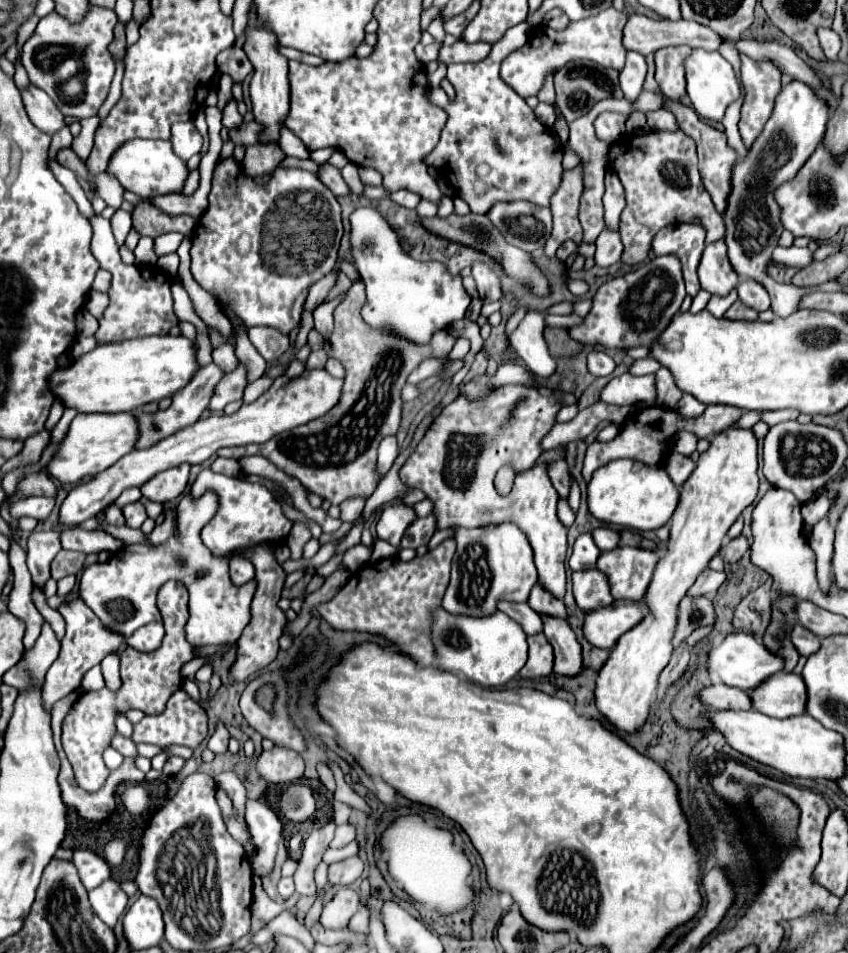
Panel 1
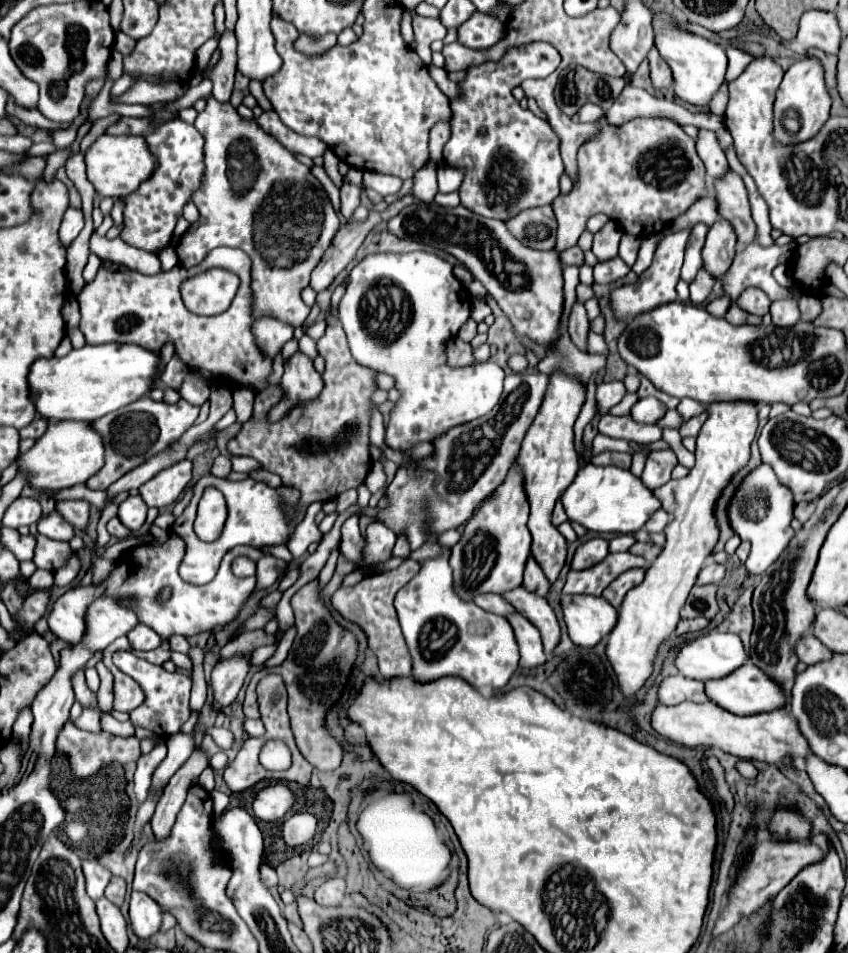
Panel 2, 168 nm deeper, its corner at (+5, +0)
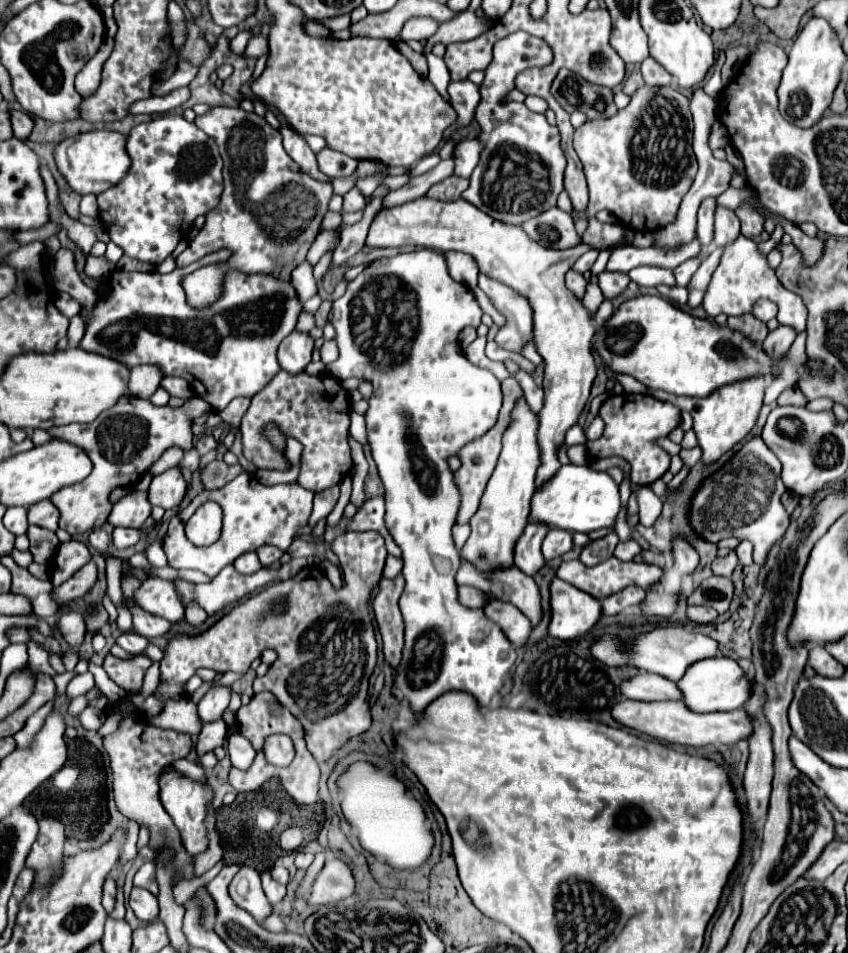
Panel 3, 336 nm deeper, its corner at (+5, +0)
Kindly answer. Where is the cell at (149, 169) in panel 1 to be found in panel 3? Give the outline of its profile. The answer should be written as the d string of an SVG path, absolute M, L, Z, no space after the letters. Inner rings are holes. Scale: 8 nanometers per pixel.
M94 130L94 132L66 138L56 146L54 156L56 156L60 174L78 194L100 194L120 184L130 172L130 164L132 164L126 150L126 136L120 132L108 132L108 130Z

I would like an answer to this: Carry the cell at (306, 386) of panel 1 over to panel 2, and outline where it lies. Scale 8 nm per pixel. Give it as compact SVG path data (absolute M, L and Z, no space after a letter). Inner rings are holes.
M302 352L292 354L284 362L284 374L282 374L280 386L284 388L284 400L280 400L280 404L276 404L270 410L268 414L270 422L276 422L282 416L286 416L288 410L298 402L316 398L324 388L322 376L314 370L312 360Z

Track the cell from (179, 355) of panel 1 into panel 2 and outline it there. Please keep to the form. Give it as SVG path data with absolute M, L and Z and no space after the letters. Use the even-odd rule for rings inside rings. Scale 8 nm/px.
M86 344L80 350L72 350L66 356L58 358L38 358L30 366L28 382L30 382L30 400L34 402L36 414L48 422L54 420L82 420L82 422L94 422L102 418L108 412L114 412L122 406L128 406L136 402L138 398L146 396L150 390L150 380L154 378L158 370L160 356L152 354L150 350L142 350L134 344L100 344L90 346Z

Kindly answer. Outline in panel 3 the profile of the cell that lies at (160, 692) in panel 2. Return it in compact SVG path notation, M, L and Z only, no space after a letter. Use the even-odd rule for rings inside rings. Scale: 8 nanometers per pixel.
M346 532L332 542L332 548L338 554L340 564L344 568L344 580L346 580L344 586L333 587L322 569L307 566L286 582L270 584L262 592L246 598L198 638L188 638L188 636L174 638L166 648L166 656L160 662L160 680L158 688L154 690L154 698L160 704L168 700L184 700L186 698L184 686L194 676L196 668L244 672L246 666L252 664L256 654L260 654L264 648L274 648L278 652L278 660L272 664L266 676L256 678L252 686L254 694L262 690L274 692L274 696L282 702L282 706L286 706L300 720L306 732L304 734L306 746L310 754L316 758L316 762L326 762L352 736L366 732L370 728L368 678L374 670L378 654L378 644L372 626L372 612L368 608L368 602L372 588L382 578L384 560L388 552L384 546L384 538L378 532ZM276 604L284 604L286 608L278 612L274 608Z

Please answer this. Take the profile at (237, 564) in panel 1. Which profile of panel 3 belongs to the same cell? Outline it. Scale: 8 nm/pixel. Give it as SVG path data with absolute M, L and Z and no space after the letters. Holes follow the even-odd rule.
M250 552L250 554L242 554L242 558L238 558L234 562L234 568L240 572L240 574L254 574L256 570L262 568L256 552Z

